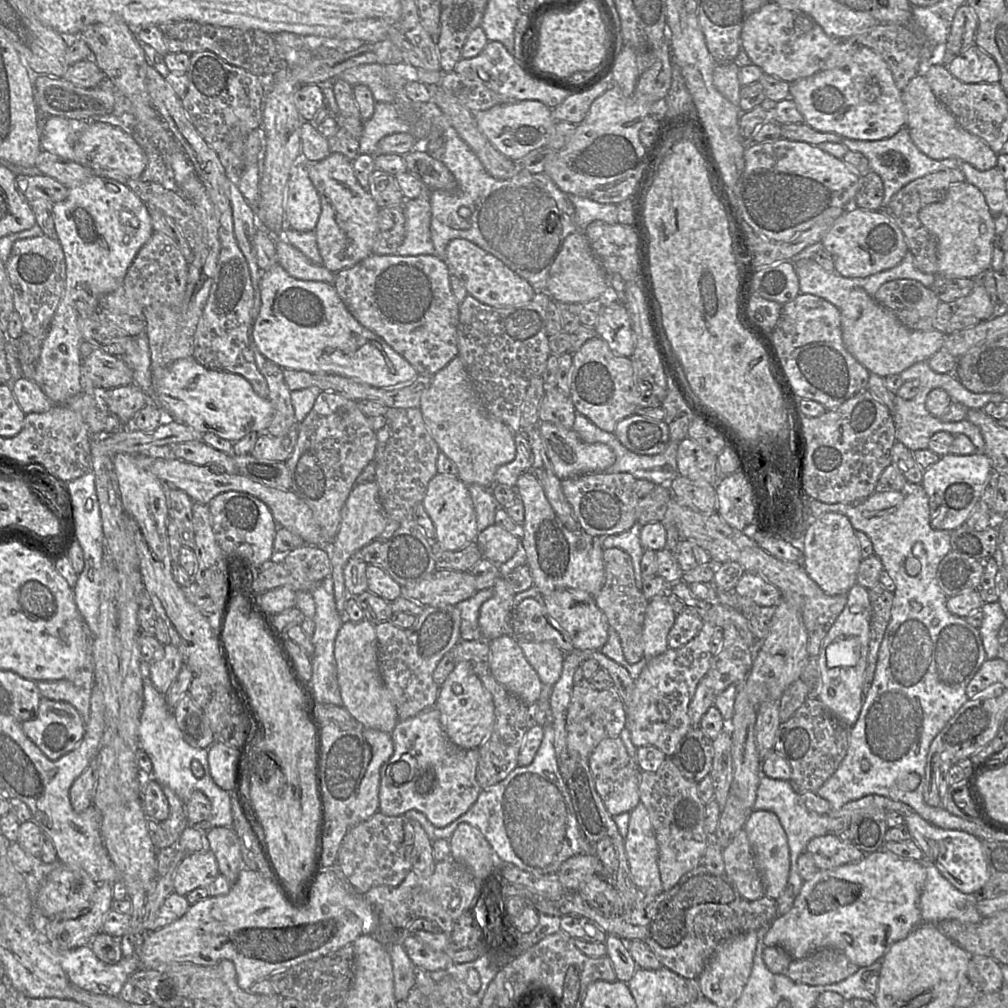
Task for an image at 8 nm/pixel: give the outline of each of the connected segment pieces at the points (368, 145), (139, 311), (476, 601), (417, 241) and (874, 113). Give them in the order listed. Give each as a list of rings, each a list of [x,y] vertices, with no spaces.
[[[376,102],[372,117],[368,120],[363,121],[362,127],[363,127],[363,131],[362,131],[362,135],[359,142],[359,153],[370,154],[373,156],[385,155],[385,154],[376,154],[377,144],[382,138],[394,133],[410,132],[410,129],[411,129],[411,126],[409,125],[409,123],[407,123],[405,120],[403,120],[400,117],[395,105],[393,103],[387,103],[387,102]]]
[[[154,231],[129,266],[123,286],[100,299],[101,310],[128,314],[144,320],[143,308],[153,303],[179,306],[186,291],[188,264],[179,247],[169,236]]]
[[[493,588],[478,590],[470,598],[456,604],[456,607],[461,613],[461,640],[474,640],[481,638],[478,618],[481,605],[491,598]]]
[[[429,195],[406,199],[403,209],[406,219],[405,236],[396,253],[401,256],[435,255],[430,233]]]
[[[860,46],[846,66],[821,70],[792,83],[790,95],[796,102],[803,121],[820,132],[831,132],[848,139],[874,141],[891,138],[906,126],[902,91],[896,86],[892,72],[884,59],[866,46]]]

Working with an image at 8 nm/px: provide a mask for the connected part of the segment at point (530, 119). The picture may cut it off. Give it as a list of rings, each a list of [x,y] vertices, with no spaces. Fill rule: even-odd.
[[[538,100],[497,104],[473,114],[476,125],[489,142],[512,161],[520,161],[530,151],[546,146],[555,123],[552,108]]]

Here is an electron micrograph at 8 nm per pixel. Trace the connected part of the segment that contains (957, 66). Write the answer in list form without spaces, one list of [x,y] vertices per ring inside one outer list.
[[[977,45],[955,55],[947,64],[951,74],[964,83],[999,83],[996,61]]]

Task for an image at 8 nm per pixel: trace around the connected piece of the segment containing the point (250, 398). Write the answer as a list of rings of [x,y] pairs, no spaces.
[[[193,356],[176,360],[154,372],[151,402],[197,433],[212,432],[232,442],[250,432],[266,432],[273,417],[269,399],[259,396],[246,378],[236,373],[206,368]]]

